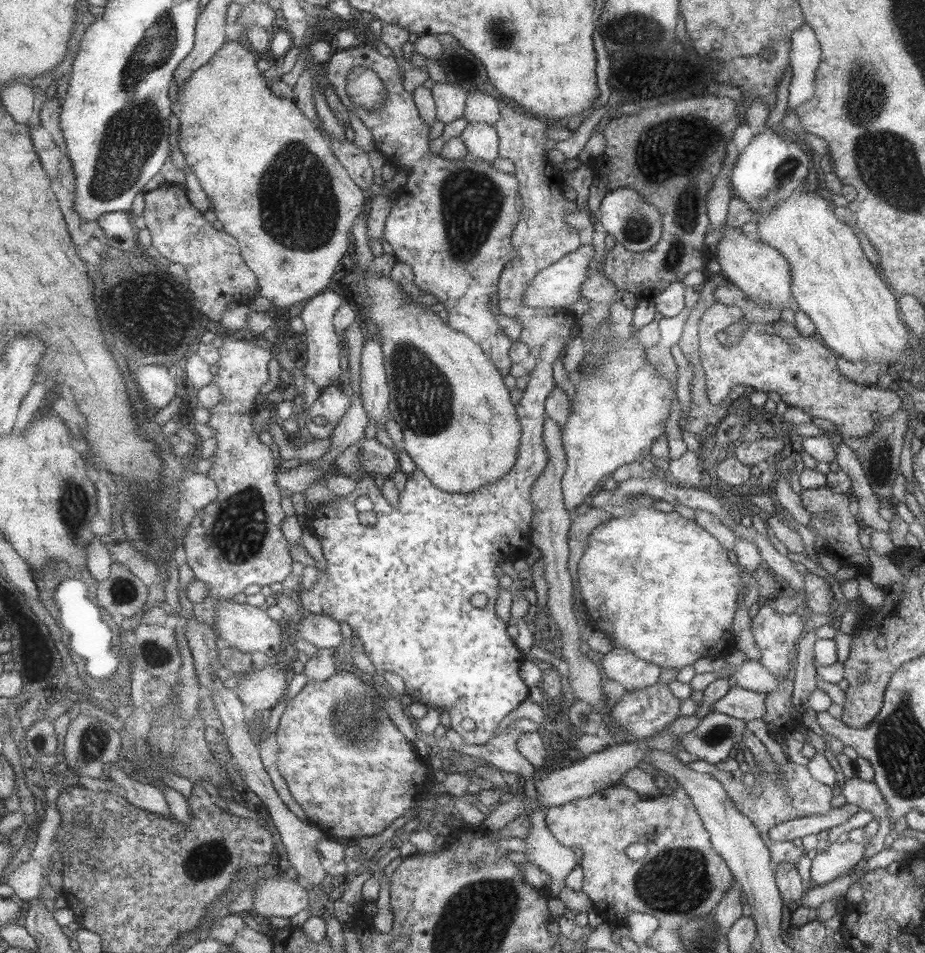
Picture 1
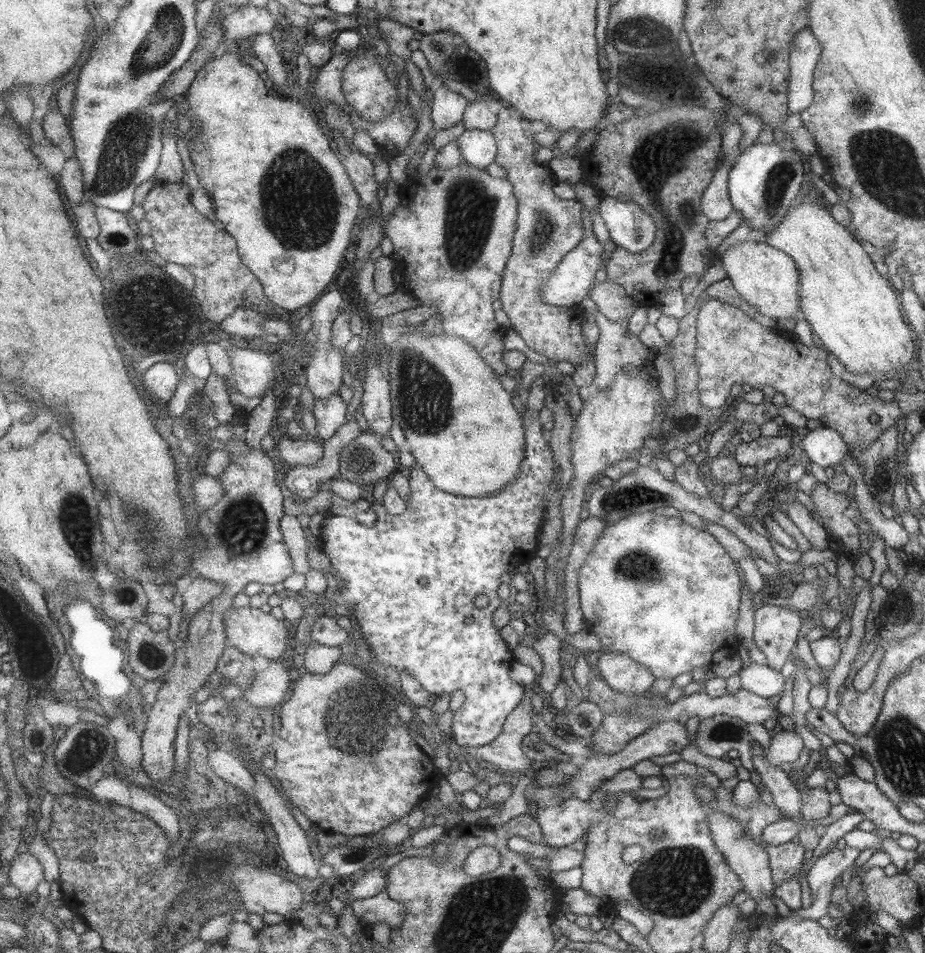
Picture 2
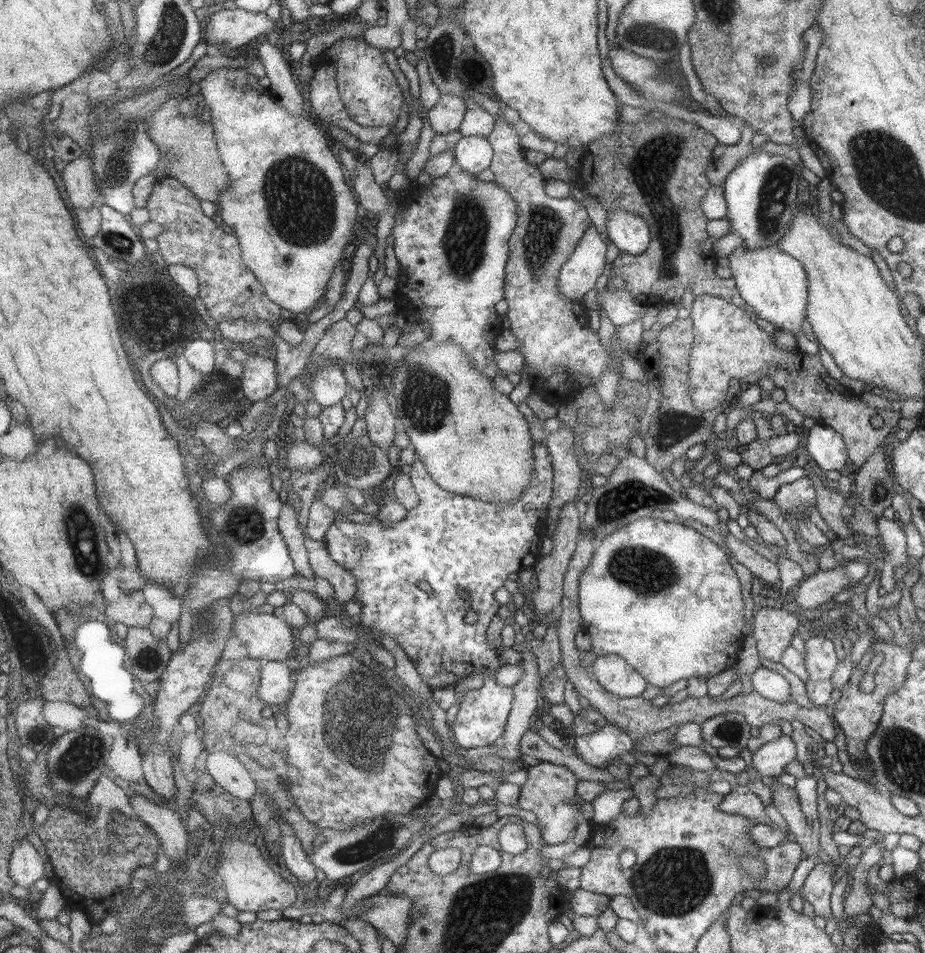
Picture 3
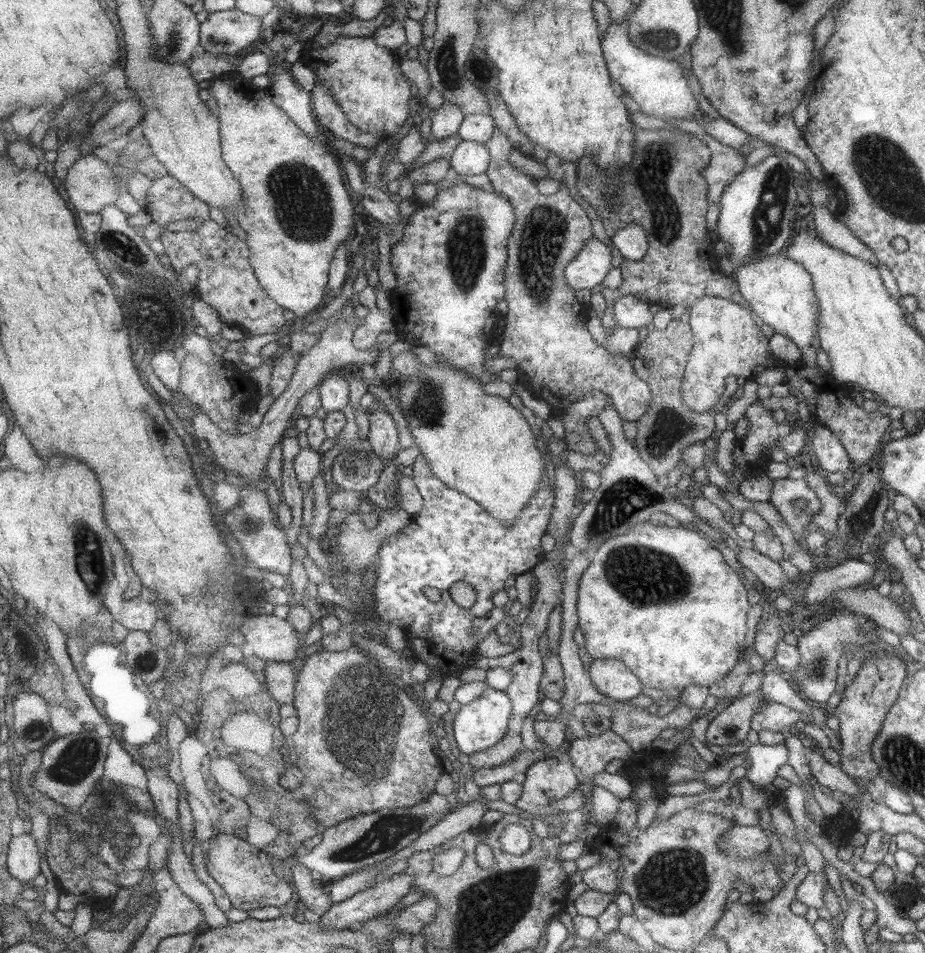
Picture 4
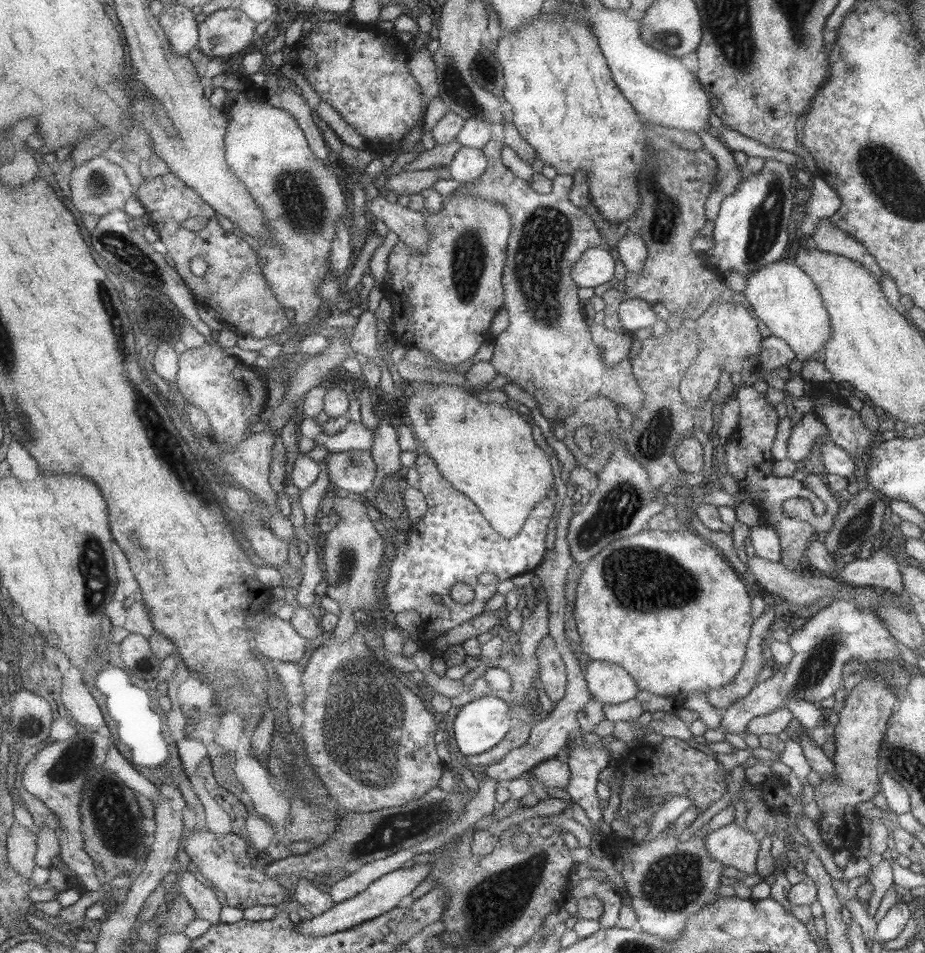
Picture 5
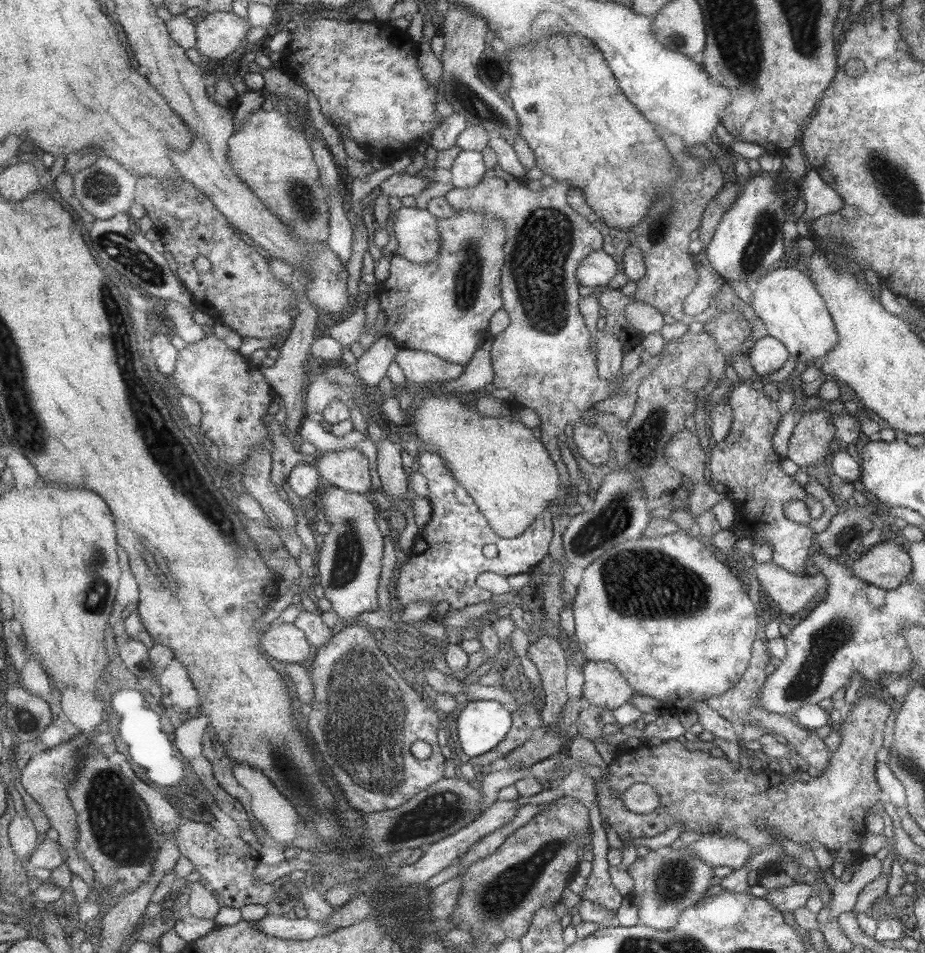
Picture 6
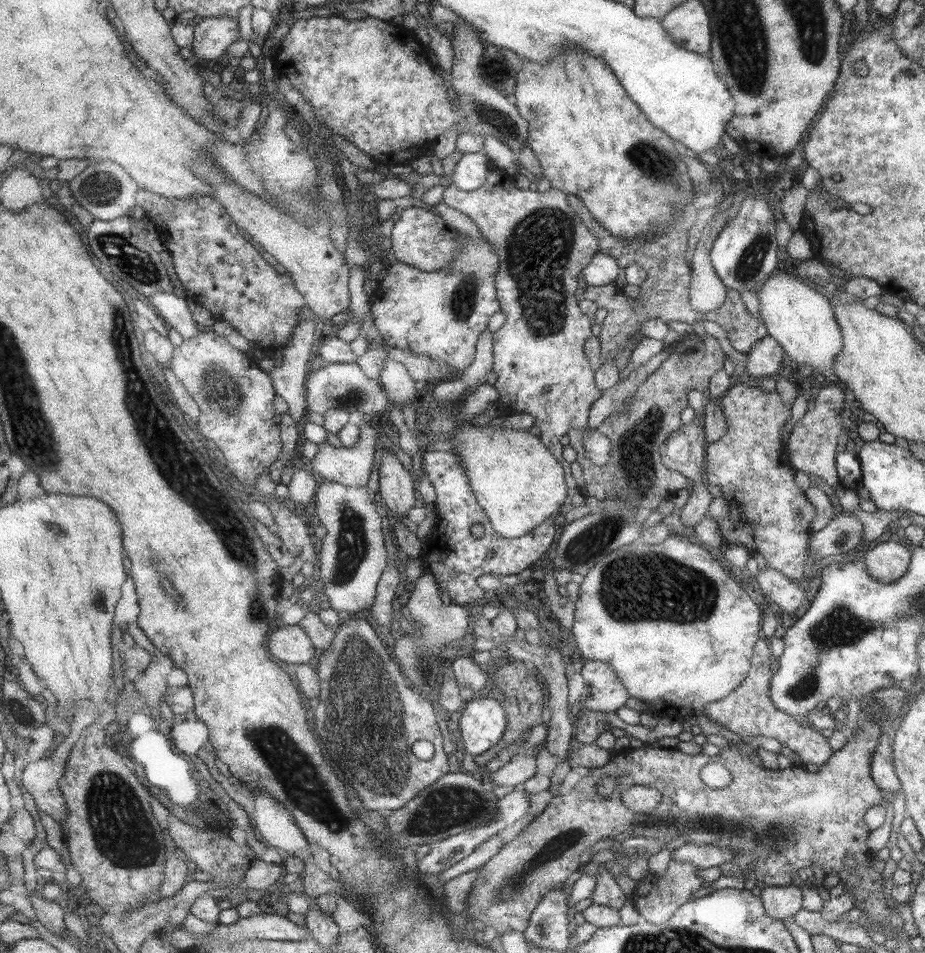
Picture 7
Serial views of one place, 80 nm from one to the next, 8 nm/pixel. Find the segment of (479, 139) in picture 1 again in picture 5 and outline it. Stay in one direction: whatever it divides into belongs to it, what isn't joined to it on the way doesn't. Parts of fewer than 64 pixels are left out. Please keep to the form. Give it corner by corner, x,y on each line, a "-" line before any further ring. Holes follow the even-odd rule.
462,146
451,161
450,178
453,178
454,183
470,183
481,176
486,165
486,158
480,150

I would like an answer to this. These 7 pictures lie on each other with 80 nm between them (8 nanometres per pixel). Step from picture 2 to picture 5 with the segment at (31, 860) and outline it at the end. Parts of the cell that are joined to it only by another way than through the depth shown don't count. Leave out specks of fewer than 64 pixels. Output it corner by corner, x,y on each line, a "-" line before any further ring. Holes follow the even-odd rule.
17,828
8,836
9,862
12,870
23,877
34,876
39,870
36,862
38,851
35,829

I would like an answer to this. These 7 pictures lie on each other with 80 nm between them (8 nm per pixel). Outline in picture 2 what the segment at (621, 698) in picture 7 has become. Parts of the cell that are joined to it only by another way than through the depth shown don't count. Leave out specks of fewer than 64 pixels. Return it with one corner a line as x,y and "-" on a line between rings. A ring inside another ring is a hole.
619,652
603,653
598,657
596,667
601,681
609,688
636,697
647,692
655,680
645,666

